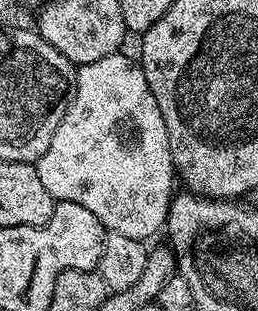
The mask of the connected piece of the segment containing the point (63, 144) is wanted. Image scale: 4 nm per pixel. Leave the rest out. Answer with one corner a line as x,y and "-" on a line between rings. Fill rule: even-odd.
123,52
106,55
98,63
86,63
76,70
76,94
70,107
50,139
50,147
35,162
42,187
50,191
53,202
69,201
86,207
104,225
108,233
130,235
130,239
144,241
165,228
168,208
174,196
172,180
178,174
172,168
170,143
166,135
166,123
158,103
146,83
146,75
139,64

